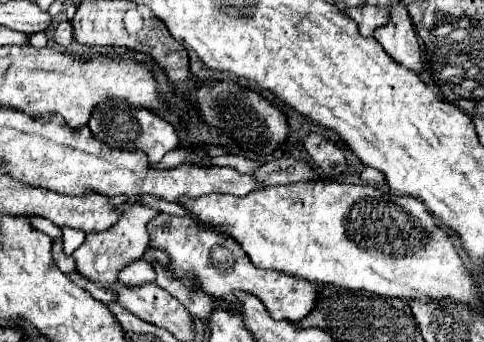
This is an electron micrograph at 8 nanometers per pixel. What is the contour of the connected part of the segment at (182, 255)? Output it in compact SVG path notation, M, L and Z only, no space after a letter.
M160 213L148 223L148 233L150 245L160 247L168 253L170 269L176 275L194 275L200 283L200 289L208 295L214 295L218 299L232 299L232 291L248 291L266 305L274 319L288 319L294 323L302 321L304 315L308 315L318 303L318 293L322 289L318 283L254 267L232 237L226 237L224 233L218 233L212 227L204 227L190 215L174 217Z

